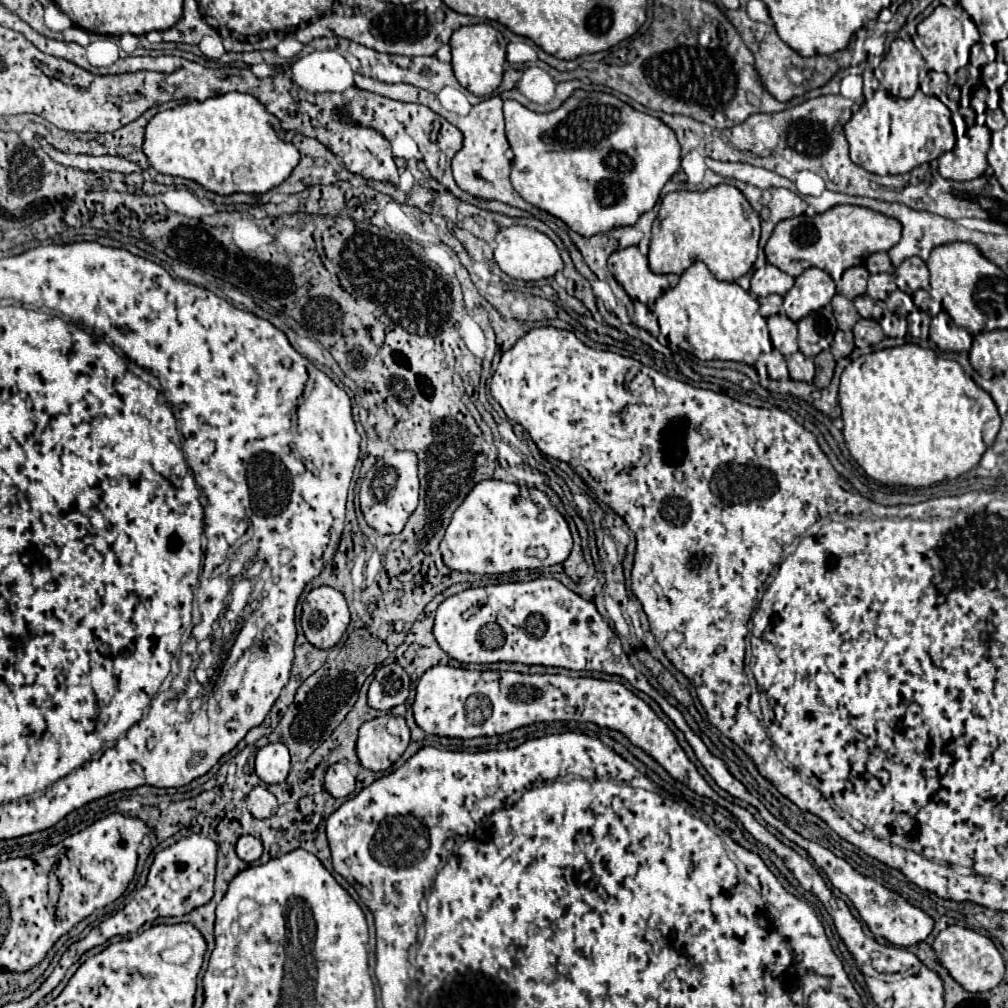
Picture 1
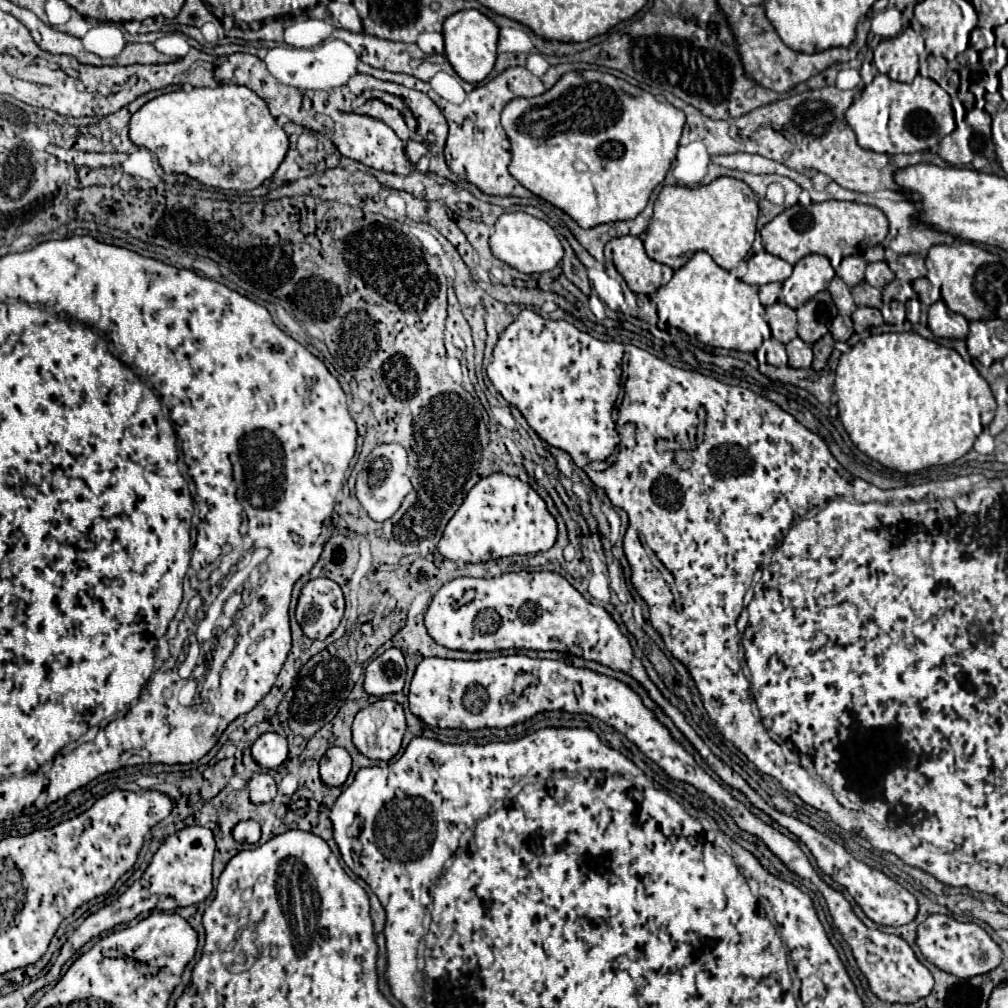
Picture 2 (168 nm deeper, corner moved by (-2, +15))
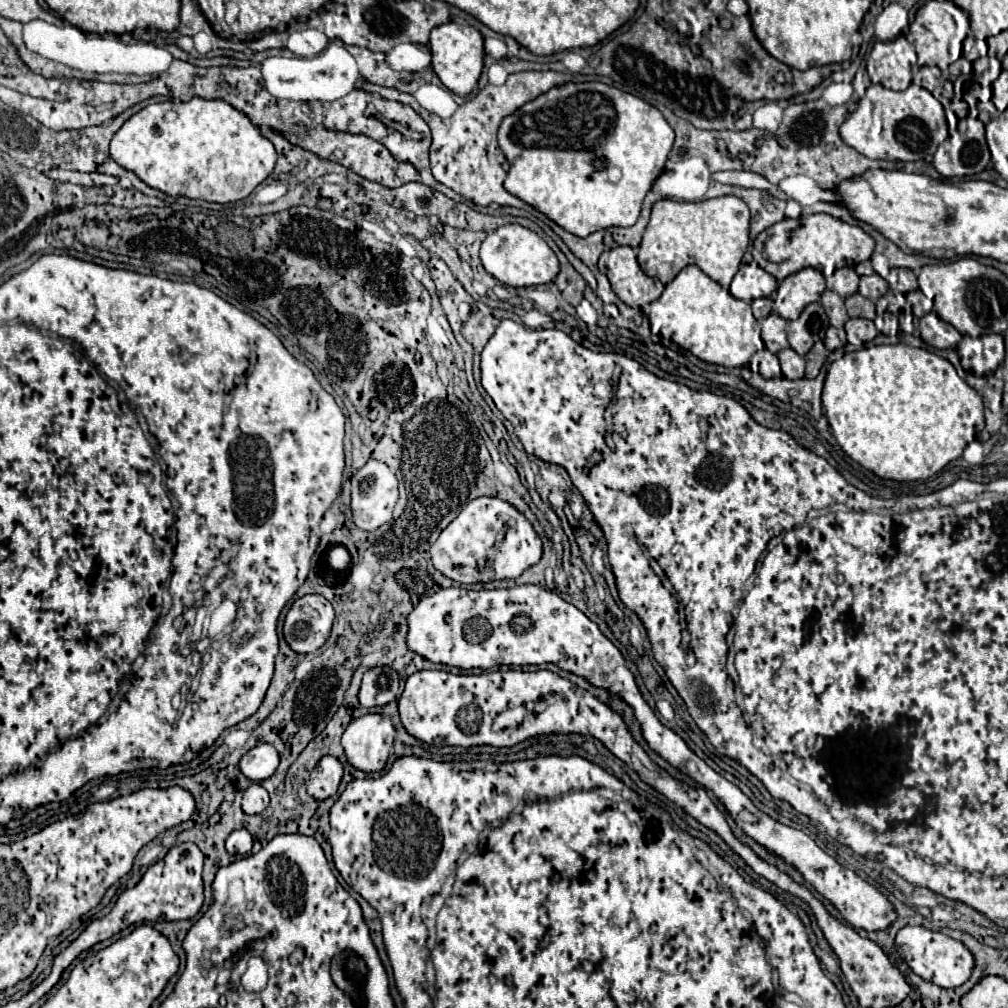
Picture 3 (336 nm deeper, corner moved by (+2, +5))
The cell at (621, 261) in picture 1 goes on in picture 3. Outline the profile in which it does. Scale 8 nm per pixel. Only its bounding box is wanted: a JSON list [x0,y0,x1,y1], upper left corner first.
[598,247,664,307]

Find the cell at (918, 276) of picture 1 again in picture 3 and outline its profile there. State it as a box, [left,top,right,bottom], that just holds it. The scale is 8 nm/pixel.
[886,267,918,293]

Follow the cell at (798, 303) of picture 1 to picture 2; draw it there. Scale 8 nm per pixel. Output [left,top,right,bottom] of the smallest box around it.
[782,255,834,309]

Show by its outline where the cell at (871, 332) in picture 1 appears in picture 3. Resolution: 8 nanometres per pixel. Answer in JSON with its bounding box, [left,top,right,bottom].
[846,319,878,349]

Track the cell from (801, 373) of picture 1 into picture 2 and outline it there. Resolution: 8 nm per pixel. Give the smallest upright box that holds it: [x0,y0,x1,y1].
[786,339,812,369]

